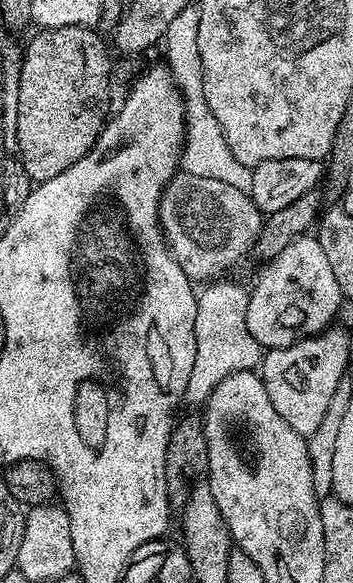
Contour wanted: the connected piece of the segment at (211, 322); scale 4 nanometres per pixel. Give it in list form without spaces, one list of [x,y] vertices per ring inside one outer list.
[[[218,284],[207,285],[203,290],[206,291],[198,294],[196,308],[196,361],[192,363],[192,376],[188,376],[185,396],[187,403],[198,407],[205,403],[220,380],[241,370],[254,370],[256,366],[256,344],[252,340],[252,332],[248,332],[249,293],[238,286],[221,290]]]

